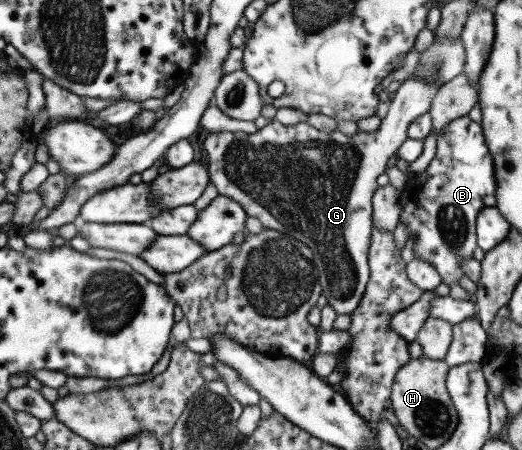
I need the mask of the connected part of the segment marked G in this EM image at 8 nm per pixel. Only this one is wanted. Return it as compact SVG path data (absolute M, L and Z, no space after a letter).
M410 77L400 84L389 101L386 116L371 132L358 130L350 137L338 130L326 133L306 123L281 125L273 119L250 134L239 131L208 133L202 143L208 159L208 178L216 187L217 195L234 200L247 216L256 217L263 228L293 237L311 249L321 294L336 314L349 314L355 309L368 281L371 197L379 187L376 179L386 172L386 161L407 138L408 125L429 111L432 96L440 87L437 82L424 84L421 79Z

